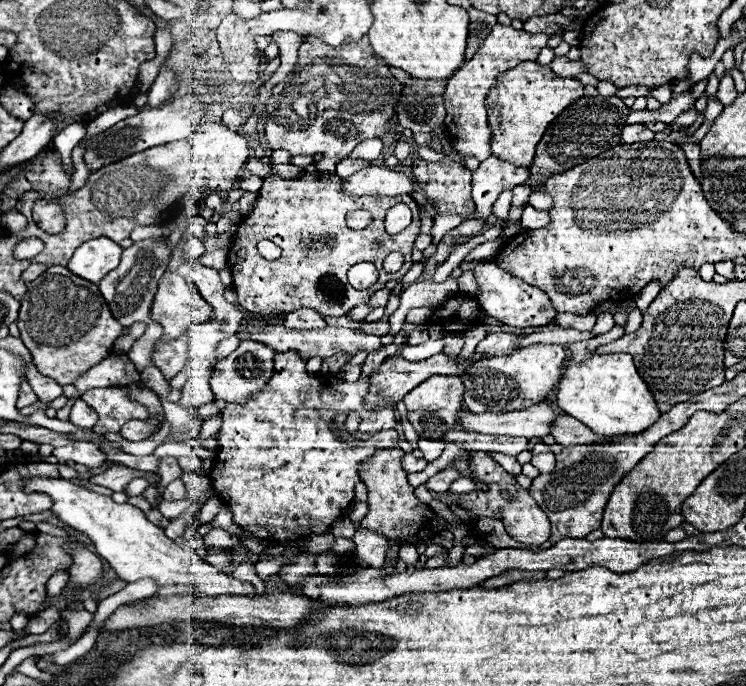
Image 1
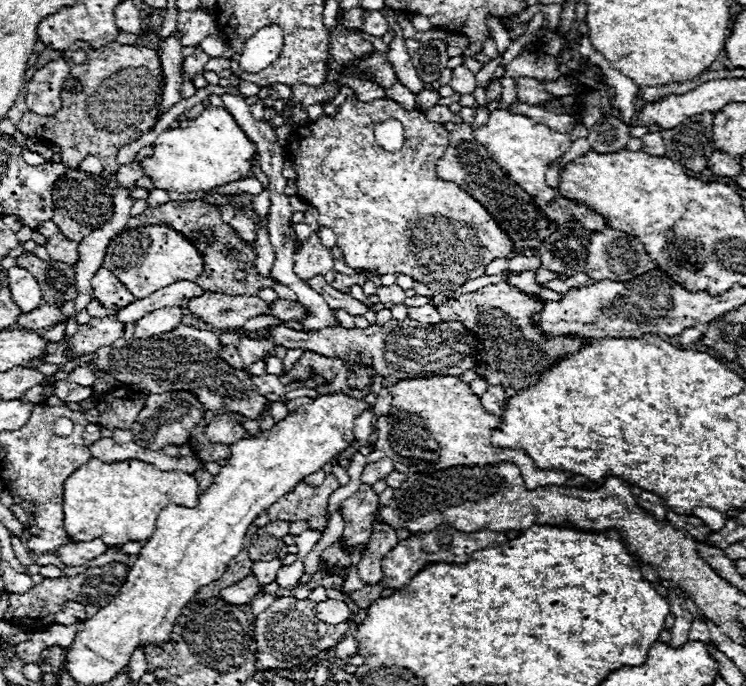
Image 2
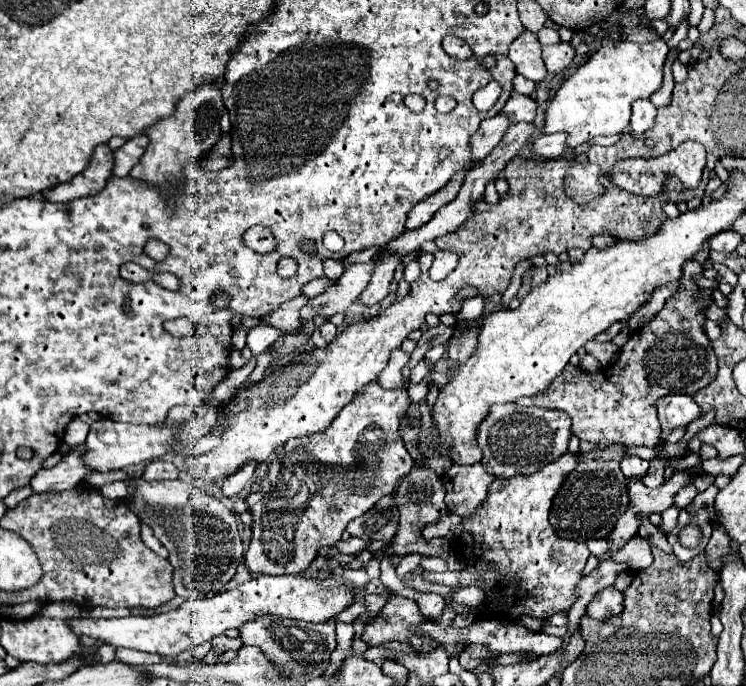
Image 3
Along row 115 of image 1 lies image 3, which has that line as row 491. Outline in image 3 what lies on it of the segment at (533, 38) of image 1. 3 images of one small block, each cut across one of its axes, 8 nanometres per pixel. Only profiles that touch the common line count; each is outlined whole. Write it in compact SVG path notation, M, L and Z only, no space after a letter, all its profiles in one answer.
M480 462L470 466L454 464L446 474L442 474L448 512L460 518L468 518L470 514L474 514L486 498L486 490L492 480L494 476L488 474Z

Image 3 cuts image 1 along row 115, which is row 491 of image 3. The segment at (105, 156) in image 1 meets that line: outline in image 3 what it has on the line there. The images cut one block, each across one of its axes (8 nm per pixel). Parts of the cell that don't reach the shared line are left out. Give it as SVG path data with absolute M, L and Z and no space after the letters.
M142 478L134 480L136 492L126 498L126 502L140 520L154 528L154 536L170 552L168 560L174 568L176 594L182 600L196 600L226 590L226 584L236 574L236 566L244 556L234 512L228 510L218 498L182 478L168 482L144 482Z

